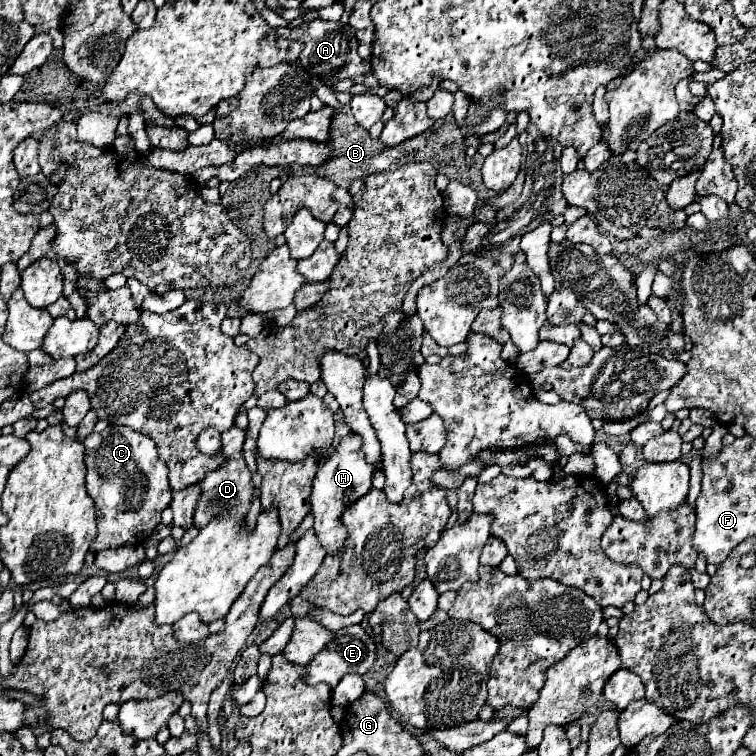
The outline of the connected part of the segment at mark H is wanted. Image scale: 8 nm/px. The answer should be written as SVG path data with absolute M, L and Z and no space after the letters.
M347 434L339 446L325 458L325 462L319 466L319 472L313 478L313 488L311 488L311 512L315 516L315 532L321 542L321 546L329 554L339 554L341 546L345 544L347 530L341 522L341 514L345 512L347 506L351 506L357 498L363 498L371 488L373 474L379 472L381 466L369 466L365 462L365 454L361 450L361 440L357 434Z

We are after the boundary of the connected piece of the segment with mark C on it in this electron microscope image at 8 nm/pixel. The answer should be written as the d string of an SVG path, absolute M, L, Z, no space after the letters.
M109 426L103 432L93 432L85 440L85 464L87 464L87 492L97 508L97 538L91 544L91 552L103 552L107 548L119 548L125 544L145 544L161 522L161 512L169 506L171 488L167 482L167 466L159 460L153 440L127 426Z

